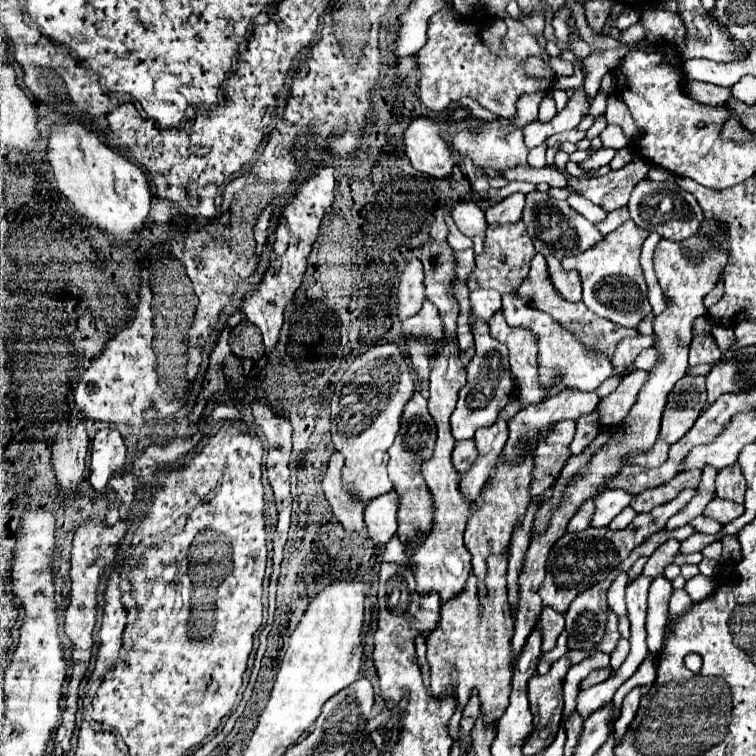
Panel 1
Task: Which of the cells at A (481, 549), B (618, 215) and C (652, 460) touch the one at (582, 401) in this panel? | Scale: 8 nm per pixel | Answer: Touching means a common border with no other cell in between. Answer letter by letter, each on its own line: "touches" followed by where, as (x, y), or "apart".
A: touches (516, 463)
B: apart
C: apart

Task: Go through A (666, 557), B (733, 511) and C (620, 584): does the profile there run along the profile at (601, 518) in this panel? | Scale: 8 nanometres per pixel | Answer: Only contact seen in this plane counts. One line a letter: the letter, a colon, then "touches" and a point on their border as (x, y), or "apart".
A: apart
B: apart
C: apart

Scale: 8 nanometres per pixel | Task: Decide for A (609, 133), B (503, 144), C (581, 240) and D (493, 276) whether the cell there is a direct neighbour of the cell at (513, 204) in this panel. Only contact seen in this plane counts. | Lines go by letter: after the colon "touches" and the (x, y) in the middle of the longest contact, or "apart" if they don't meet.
A: apart
B: apart
C: touches (522, 206)
D: touches (504, 224)

